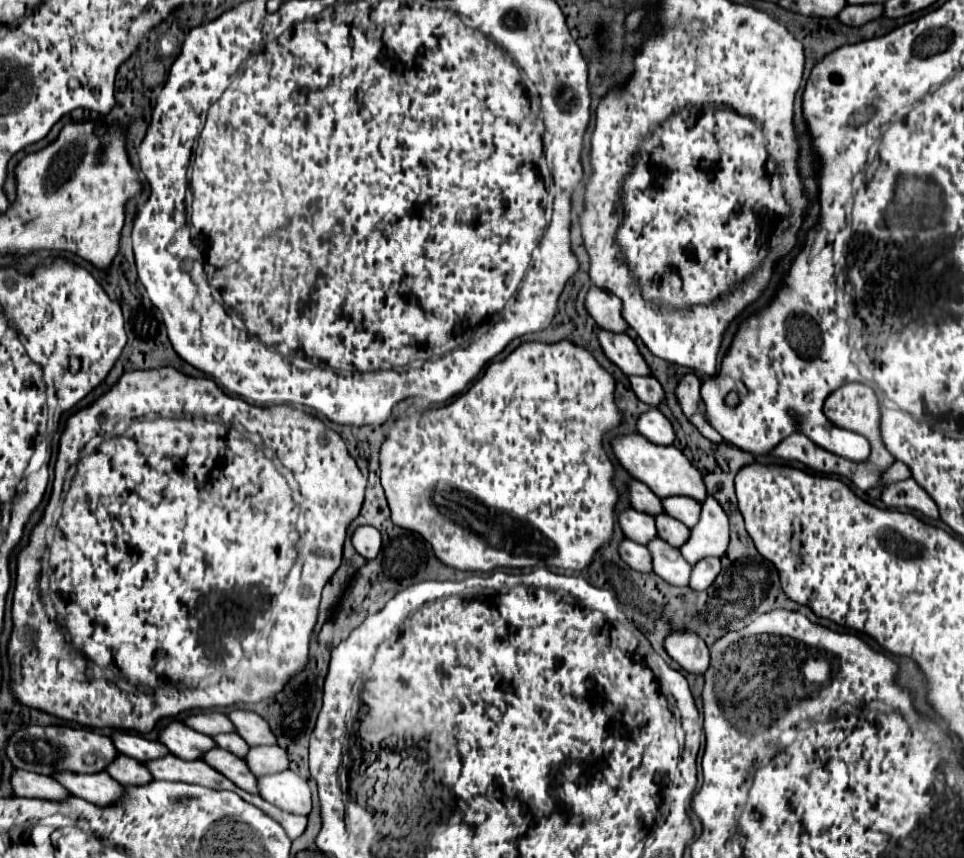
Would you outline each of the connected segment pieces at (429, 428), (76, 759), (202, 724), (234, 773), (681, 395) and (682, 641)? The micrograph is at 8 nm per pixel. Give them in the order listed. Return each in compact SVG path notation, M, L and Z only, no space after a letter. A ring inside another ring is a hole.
M561 340L555 344L547 342L525 342L517 350L513 350L505 360L493 362L485 368L483 376L473 382L473 386L455 398L451 404L439 408L419 410L419 406L409 406L393 424L387 438L381 444L379 466L381 466L381 484L387 496L387 504L391 508L391 520L395 526L421 534L431 546L445 566L463 570L463 572L491 572L495 568L561 568L579 572L587 568L597 550L611 542L613 538L613 514L619 502L619 490L613 486L615 468L603 450L603 438L607 432L617 428L623 422L623 416L615 404L615 378L593 358L587 348L581 348L569 340ZM467 512L481 512L487 518L503 518L509 526L465 526Z
M27 726L17 730L7 742L7 756L15 768L53 776L55 772L75 772L75 774L97 774L103 772L117 756L117 748L109 736L103 736L85 728L69 726Z
M199 712L199 714L189 716L185 720L185 724L207 736L217 736L223 732L237 732L235 724L229 720L229 716L221 714L221 712Z
M213 748L209 750L203 760L215 768L217 772L221 772L223 776L227 776L235 786L239 786L241 790L249 790L249 794L259 794L257 788L257 778L253 776L253 772L249 770L249 766L245 764L245 760L237 758L235 754L229 754L227 750L221 748Z
M687 374L679 386L677 386L677 400L683 408L683 414L689 418L689 422L705 436L709 438L711 442L715 444L721 444L723 442L723 436L707 422L705 418L705 402L699 394L699 386L701 386L701 380L695 376L695 374Z
M673 632L665 638L665 648L669 656L681 664L683 670L691 674L705 674L709 668L709 648L697 634Z

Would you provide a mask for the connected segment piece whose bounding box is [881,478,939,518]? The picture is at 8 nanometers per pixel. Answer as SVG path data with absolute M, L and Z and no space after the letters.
M913 478L905 480L905 482L893 482L893 484L883 486L881 498L891 508L905 506L905 508L919 510L919 512L923 512L929 518L939 518L937 504L933 504L929 494L923 492L921 486Z

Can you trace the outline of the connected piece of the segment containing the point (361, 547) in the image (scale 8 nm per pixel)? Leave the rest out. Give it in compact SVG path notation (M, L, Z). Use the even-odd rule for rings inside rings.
M371 526L357 528L355 534L353 534L353 546L363 558L367 558L367 560L377 558L379 550L381 550L381 534L379 534L379 530L371 528Z

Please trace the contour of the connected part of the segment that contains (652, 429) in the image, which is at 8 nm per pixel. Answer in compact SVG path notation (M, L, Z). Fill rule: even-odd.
M651 408L649 412L641 414L641 418L637 420L637 428L639 428L639 434L653 444L671 446L675 442L675 430L671 422L657 408Z

